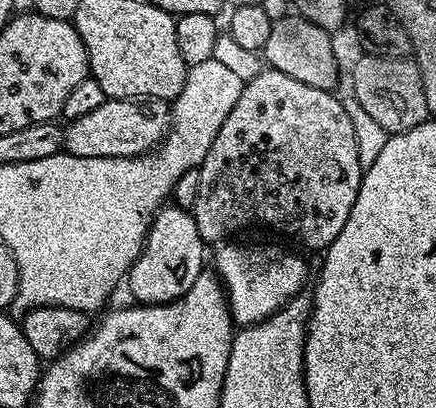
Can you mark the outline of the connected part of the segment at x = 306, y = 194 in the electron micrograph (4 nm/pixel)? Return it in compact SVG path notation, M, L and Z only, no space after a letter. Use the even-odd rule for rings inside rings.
M272 69L261 70L242 86L235 109L227 113L223 129L215 133L207 157L203 157L197 168L199 194L195 196L191 214L205 244L224 244L248 227L270 227L294 235L307 250L321 253L339 237L343 225L347 225L347 217L351 217L363 168L346 104L335 96L330 91L311 89L311 85L303 85L303 81Z

